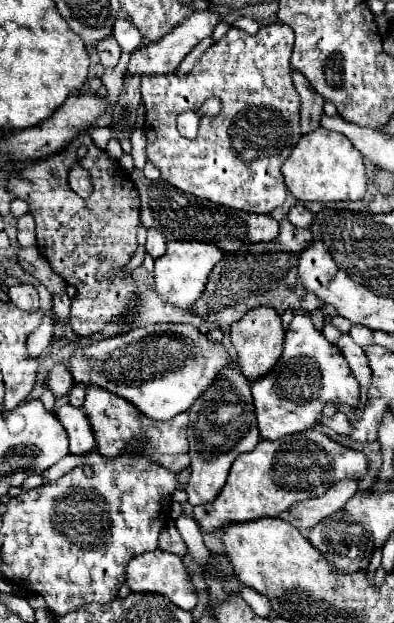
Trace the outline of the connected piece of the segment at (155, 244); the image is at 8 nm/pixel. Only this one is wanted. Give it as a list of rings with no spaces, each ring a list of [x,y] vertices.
[[[150,230],[148,232],[148,240],[146,240],[146,252],[156,260],[160,256],[164,256],[166,252],[166,240],[158,230]]]

